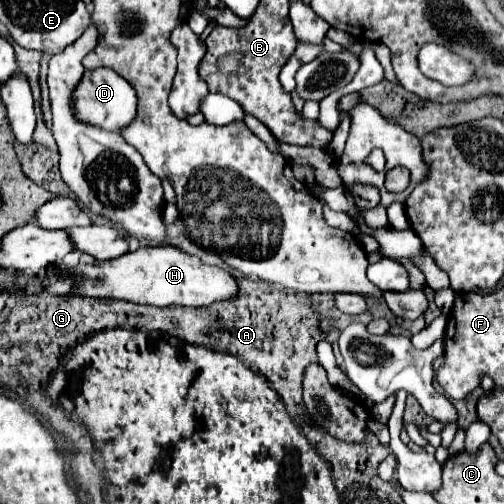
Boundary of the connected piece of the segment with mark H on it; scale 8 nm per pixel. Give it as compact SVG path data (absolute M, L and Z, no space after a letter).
M159 245L153 249L129 251L117 259L97 261L91 255L81 255L79 265L65 267L55 265L53 277L71 279L69 295L89 295L89 297L113 297L125 299L139 305L187 305L187 307L207 307L215 301L233 299L237 293L235 279L217 265L207 265L199 257L189 255L171 245Z

